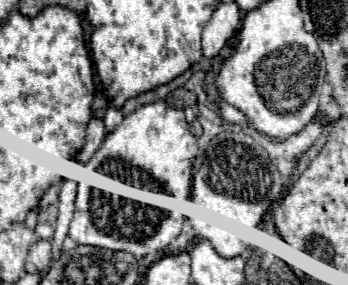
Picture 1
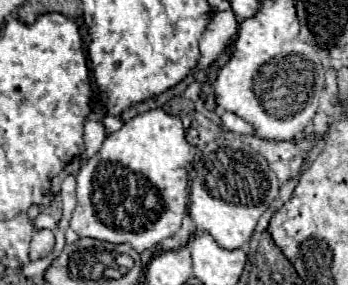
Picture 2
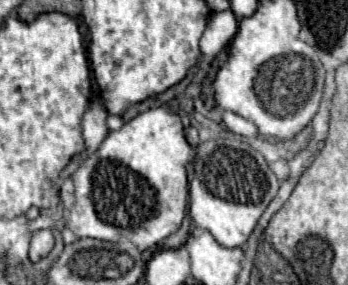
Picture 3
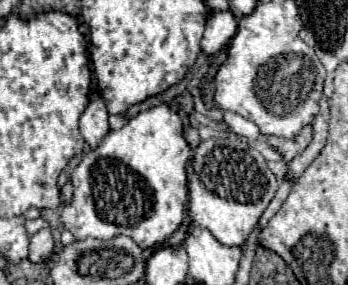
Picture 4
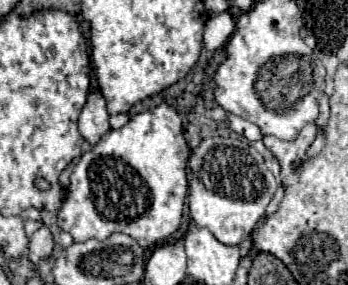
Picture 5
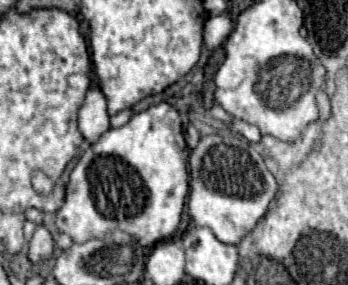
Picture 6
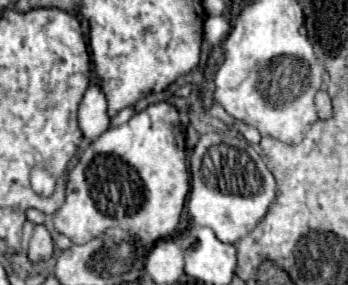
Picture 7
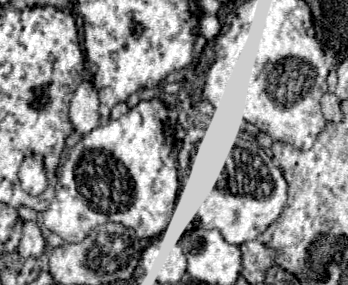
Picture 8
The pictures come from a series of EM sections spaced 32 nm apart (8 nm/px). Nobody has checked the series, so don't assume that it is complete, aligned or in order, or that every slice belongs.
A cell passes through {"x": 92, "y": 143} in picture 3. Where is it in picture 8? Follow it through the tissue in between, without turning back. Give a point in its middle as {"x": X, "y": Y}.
{"x": 84, "y": 105}

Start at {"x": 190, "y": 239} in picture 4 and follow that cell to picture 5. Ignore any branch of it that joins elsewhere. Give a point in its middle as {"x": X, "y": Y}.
{"x": 216, "y": 265}

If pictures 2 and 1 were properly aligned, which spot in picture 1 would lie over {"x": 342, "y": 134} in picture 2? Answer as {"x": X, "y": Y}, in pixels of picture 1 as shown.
{"x": 343, "y": 130}

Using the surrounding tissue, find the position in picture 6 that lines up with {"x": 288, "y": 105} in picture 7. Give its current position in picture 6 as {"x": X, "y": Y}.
{"x": 288, "y": 105}

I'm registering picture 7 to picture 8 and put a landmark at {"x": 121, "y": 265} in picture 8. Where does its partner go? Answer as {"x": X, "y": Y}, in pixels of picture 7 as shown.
{"x": 125, "y": 266}

